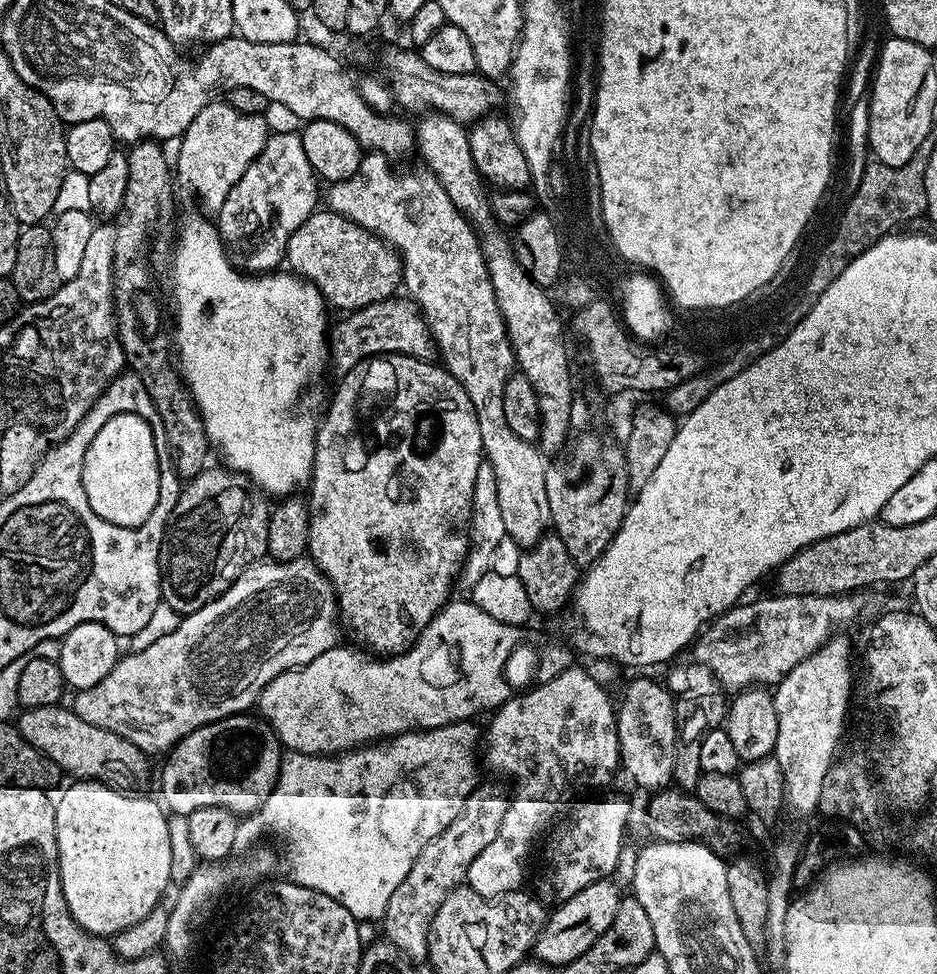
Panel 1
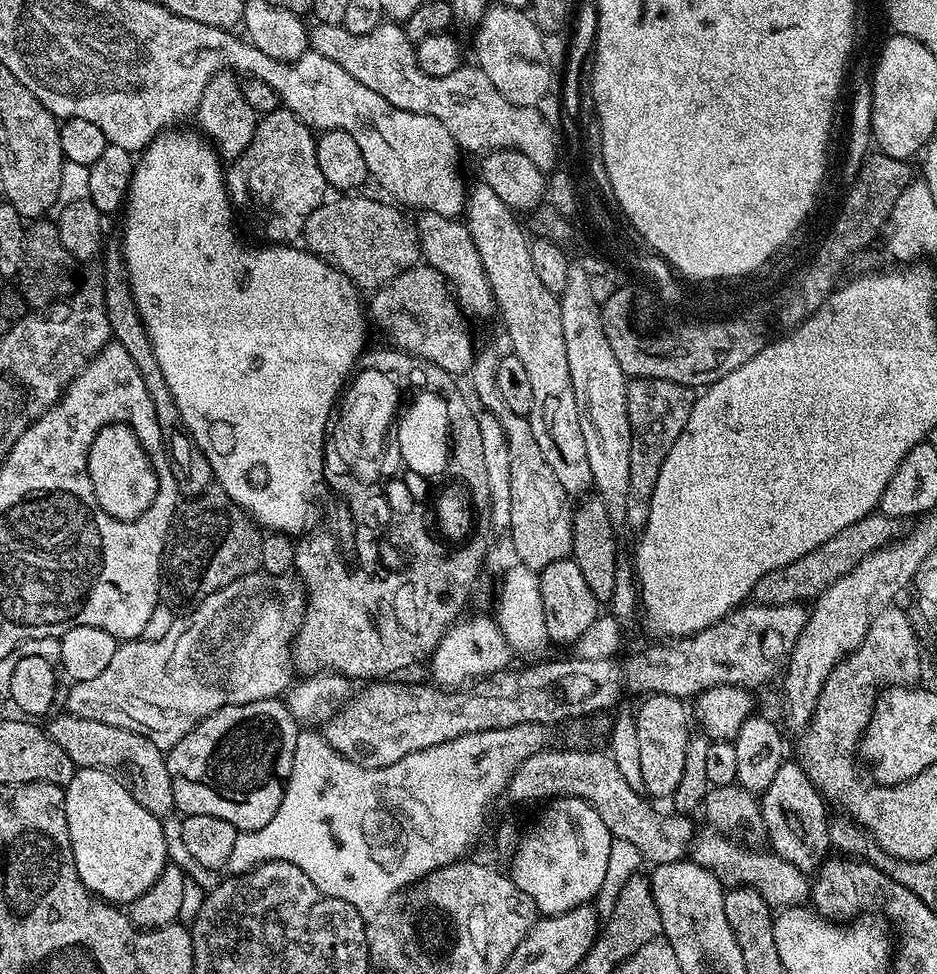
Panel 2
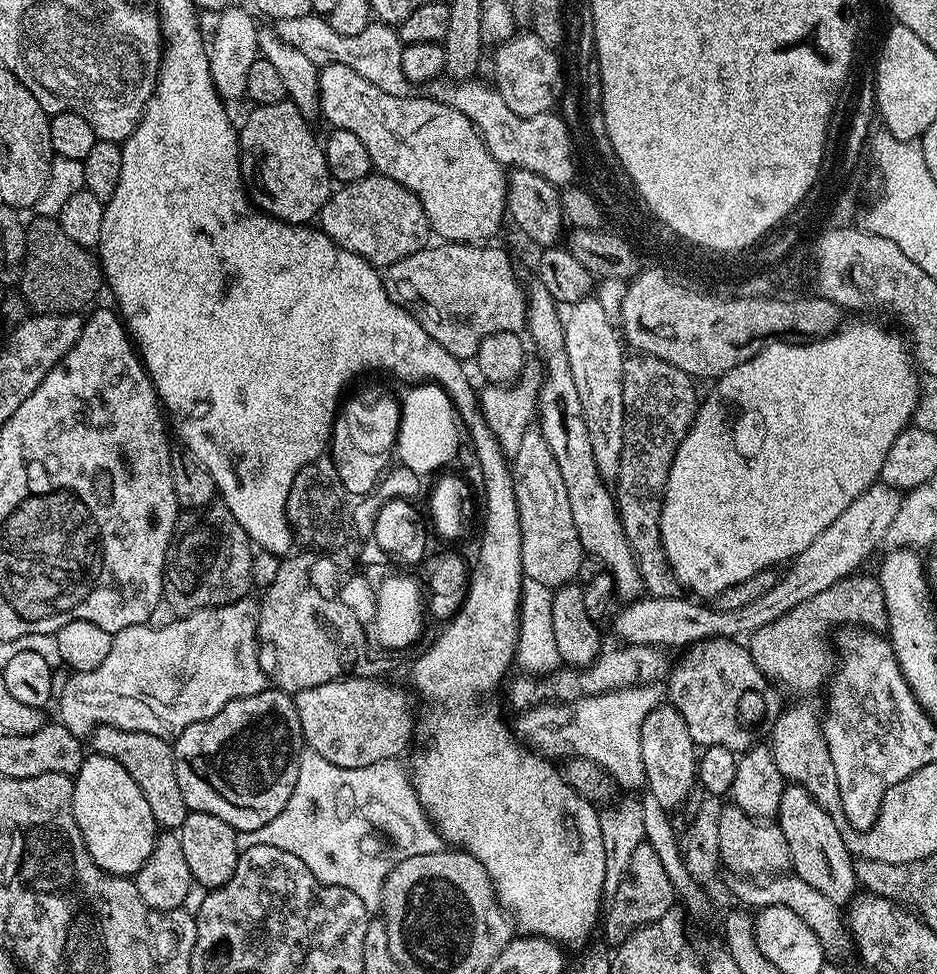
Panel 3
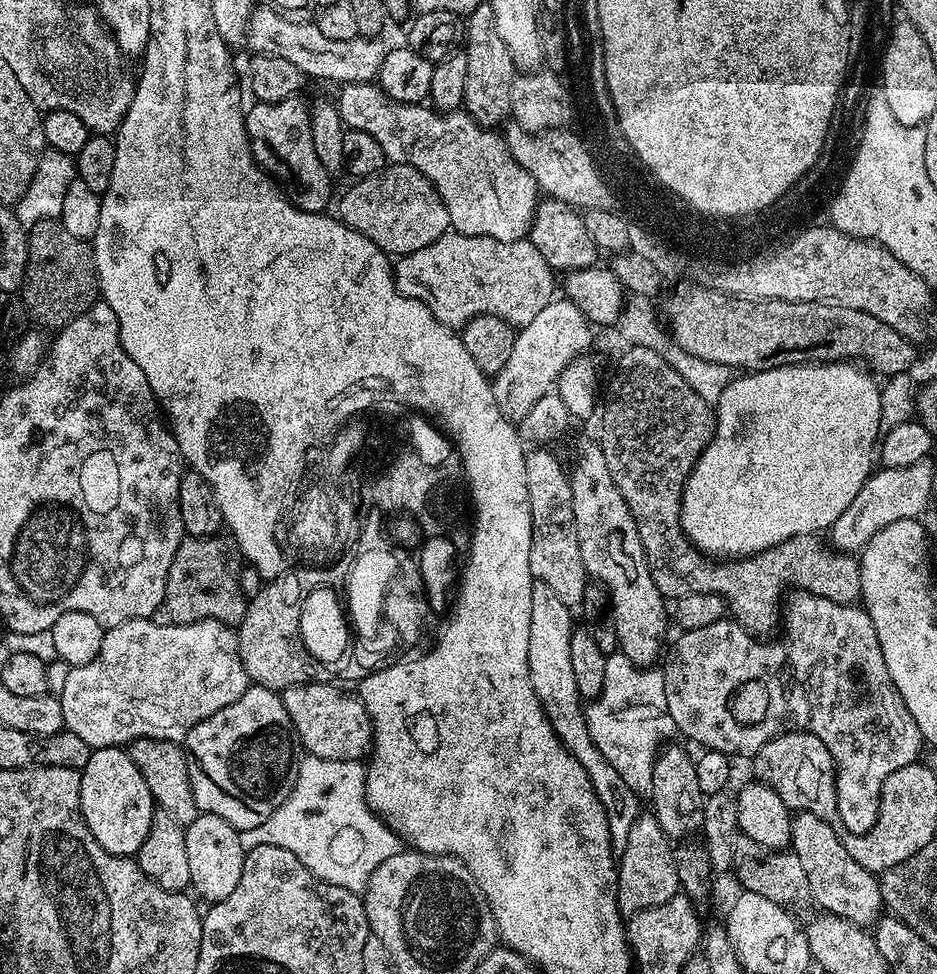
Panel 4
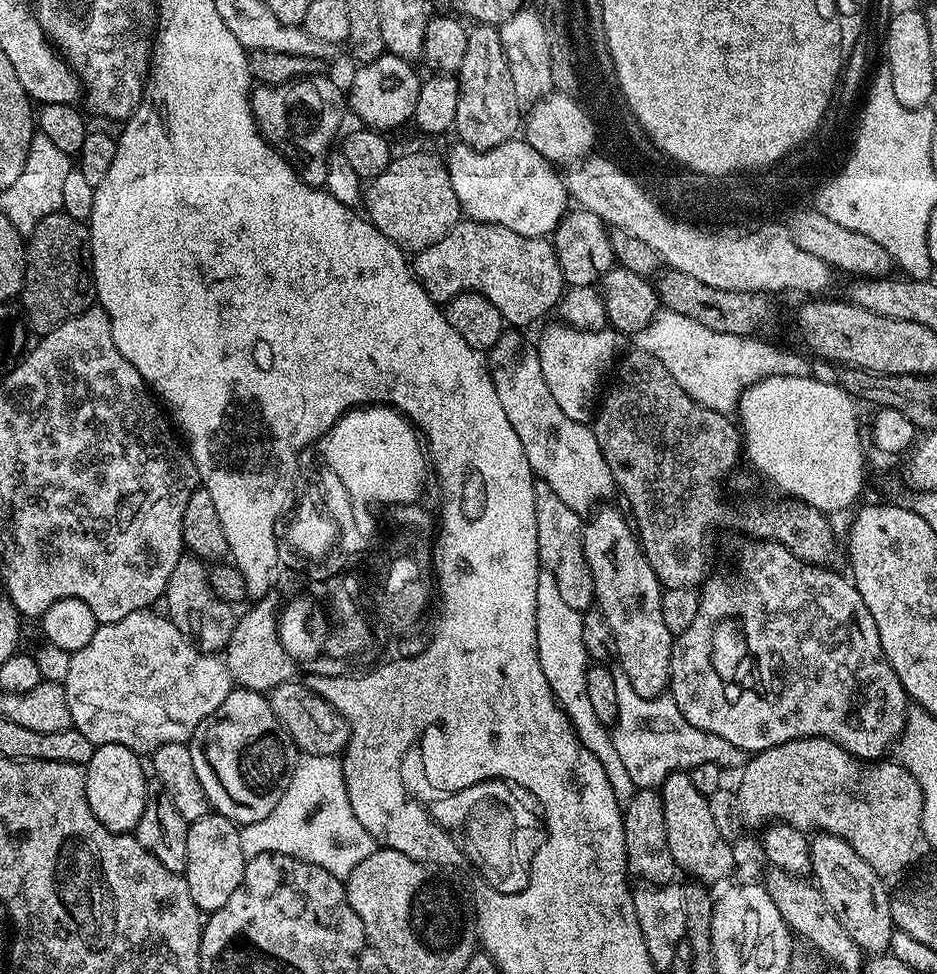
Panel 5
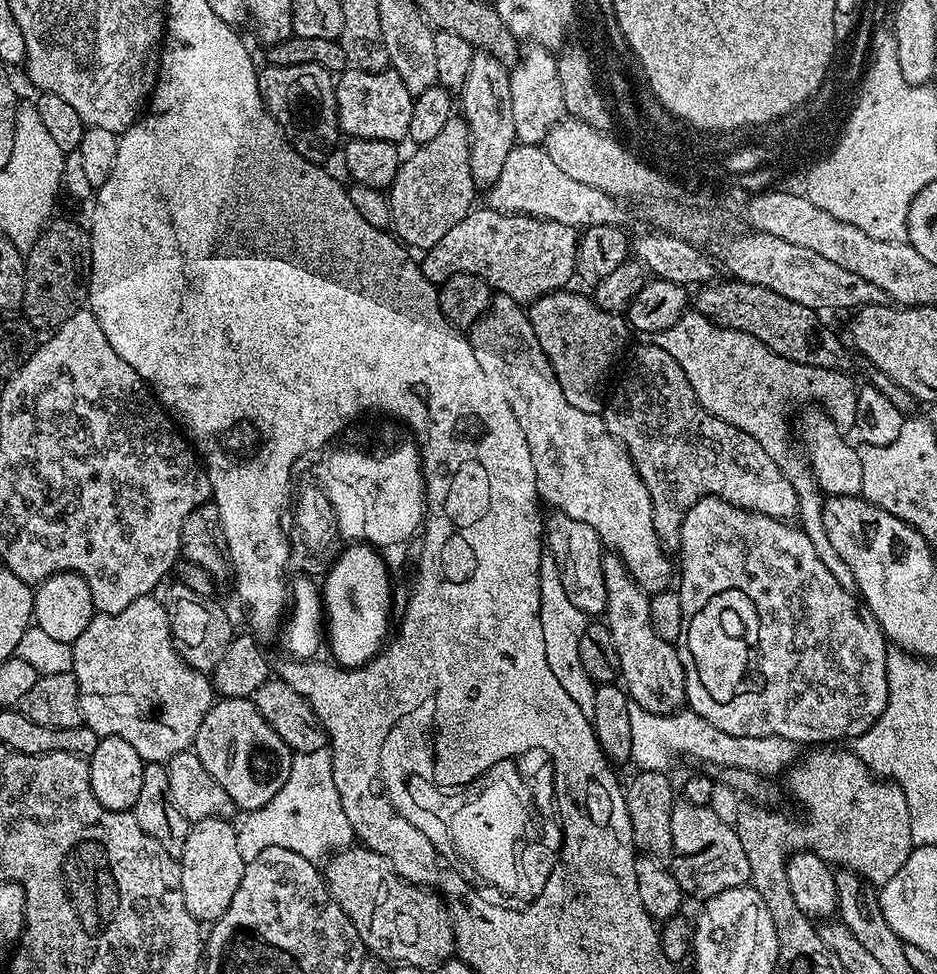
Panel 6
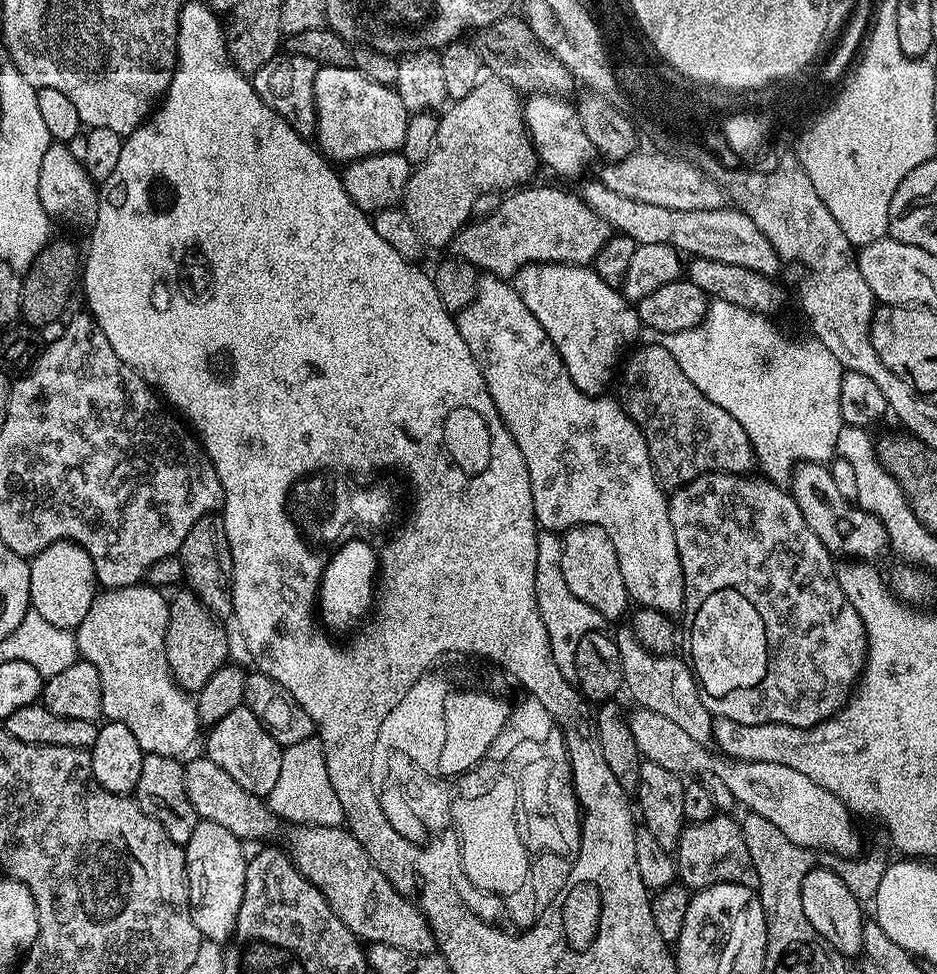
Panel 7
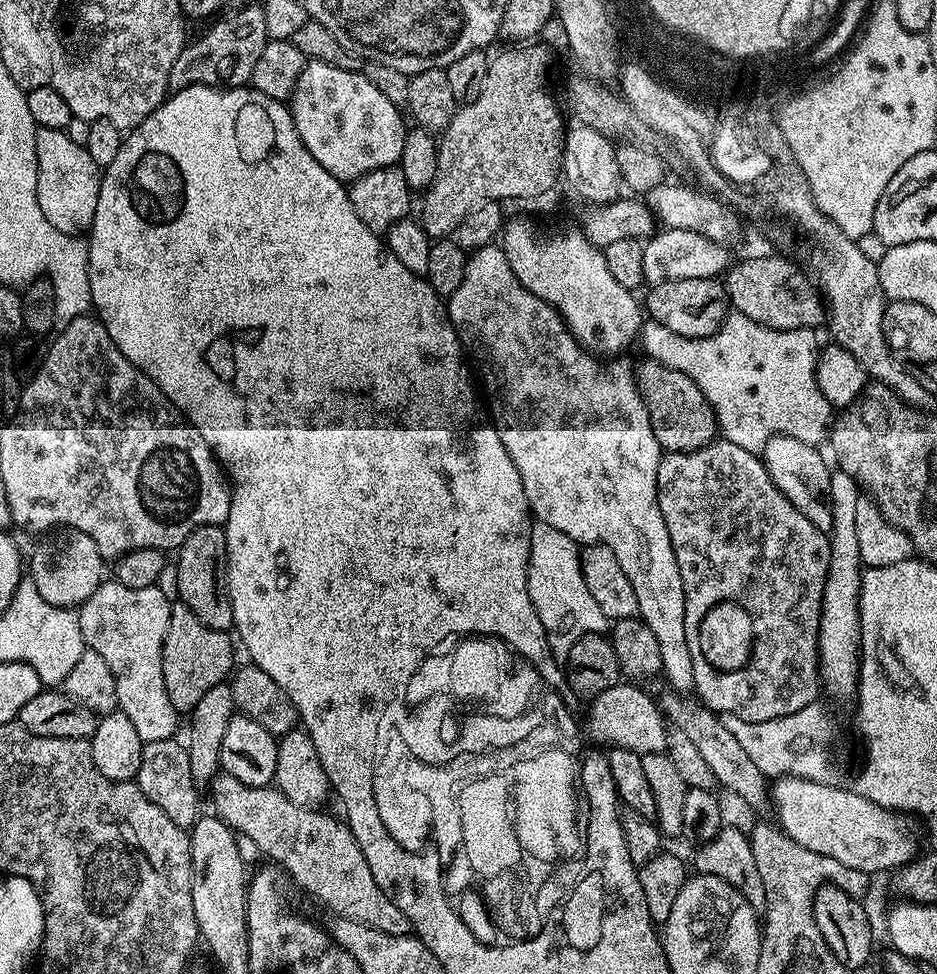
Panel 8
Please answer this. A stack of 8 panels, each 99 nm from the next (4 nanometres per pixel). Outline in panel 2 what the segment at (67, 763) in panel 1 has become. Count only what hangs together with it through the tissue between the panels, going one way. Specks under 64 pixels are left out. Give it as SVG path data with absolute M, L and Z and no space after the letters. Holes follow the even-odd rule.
M71 714L63 715L53 715L52 725L47 725L46 731L54 738L54 742L58 742L58 746L62 746L62 750L66 750L66 754L70 754L77 769L101 768L118 774L128 785L135 800L146 810L150 810L150 814L167 818L176 812L174 786L170 786L170 770L165 749L154 746L150 737L125 728L78 718Z

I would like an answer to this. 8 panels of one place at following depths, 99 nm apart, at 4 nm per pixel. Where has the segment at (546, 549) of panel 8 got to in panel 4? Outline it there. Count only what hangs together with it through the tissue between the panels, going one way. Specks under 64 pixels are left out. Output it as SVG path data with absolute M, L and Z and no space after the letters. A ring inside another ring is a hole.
M533 580L530 590L530 646L527 648L530 682L534 686L534 694L538 694L540 705L544 707L544 713L548 715L548 721L552 723L556 737L587 771L595 794L602 802L613 849L619 852L625 848L627 835L641 815L642 800L630 790L630 786L618 775L618 770L594 746L594 738L590 738L588 733L588 725L584 722L586 708L578 694L578 682L574 682L574 665L570 663L570 638L574 631L572 615L573 609L568 608L566 602L560 601L554 590L546 586L546 582Z

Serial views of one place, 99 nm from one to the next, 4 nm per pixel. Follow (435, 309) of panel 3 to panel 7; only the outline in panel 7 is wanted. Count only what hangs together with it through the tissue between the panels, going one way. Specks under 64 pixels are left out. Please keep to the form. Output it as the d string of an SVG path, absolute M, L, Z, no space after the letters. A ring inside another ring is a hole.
M532 187L505 195L497 209L465 224L452 239L451 255L497 278L515 277L528 264L591 265L614 229L574 192Z

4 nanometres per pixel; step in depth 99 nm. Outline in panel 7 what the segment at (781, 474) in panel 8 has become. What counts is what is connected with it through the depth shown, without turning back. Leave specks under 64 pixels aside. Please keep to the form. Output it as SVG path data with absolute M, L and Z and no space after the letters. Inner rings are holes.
M798 464L795 472L792 473L792 483L790 491L793 498L798 502L798 510L802 510L802 518L806 518L806 526L818 534L818 538L828 547L833 557L848 556L844 558L855 558L860 562L872 562L875 556L880 556L888 548L888 535L878 522L874 514L859 508L853 501L846 499L842 494L838 494L838 486L834 486L831 467L824 464Z

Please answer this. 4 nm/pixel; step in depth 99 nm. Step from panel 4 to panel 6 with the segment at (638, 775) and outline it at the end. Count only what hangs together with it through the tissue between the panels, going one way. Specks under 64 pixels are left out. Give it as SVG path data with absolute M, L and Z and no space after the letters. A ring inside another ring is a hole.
M630 703L630 750L631 763L645 772L662 772L669 766L668 752L677 752L680 756L693 756L696 760L705 760L708 764L716 764L721 768L742 768L751 772L759 772L761 776L771 777L771 772L781 772L793 763L794 745L790 738L781 736L763 736L762 738L746 738L738 734L726 734L726 730L718 730L691 710L673 712L667 716L650 714L650 710L642 710L642 706Z

